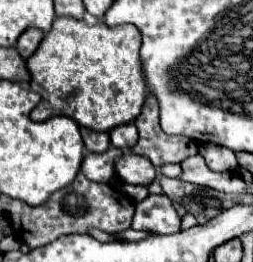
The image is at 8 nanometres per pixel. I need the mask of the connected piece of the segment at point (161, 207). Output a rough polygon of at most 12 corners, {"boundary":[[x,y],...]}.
{"boundary":[[165,195],[135,205],[133,229],[173,235],[181,217]]}

